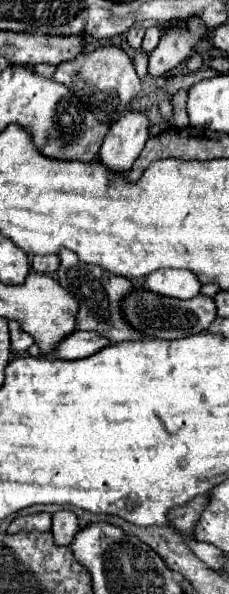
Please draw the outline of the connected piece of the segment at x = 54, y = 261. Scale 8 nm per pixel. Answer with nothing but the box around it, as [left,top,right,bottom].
[32,256,60,274]

